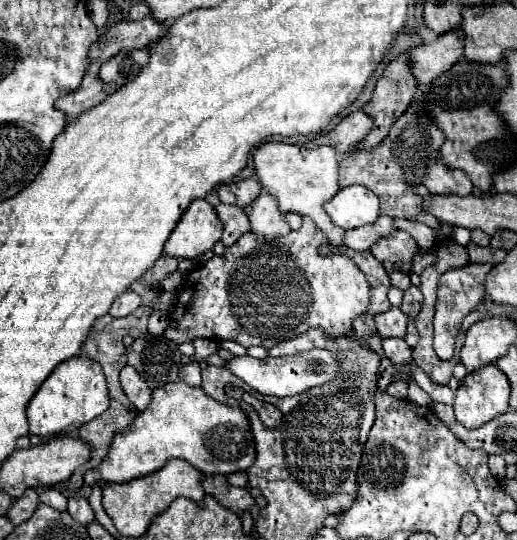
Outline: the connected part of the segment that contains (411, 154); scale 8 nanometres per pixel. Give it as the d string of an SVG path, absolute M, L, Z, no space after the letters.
M421 93L393 123L387 137L375 145L375 149L357 149L341 155L339 185L363 185L371 189L379 197L381 215L415 219L415 211L421 211L421 197L413 189L423 183L429 161L437 161L441 157L439 149L445 141L445 133L435 125L433 117L425 109L425 101L427 93Z

